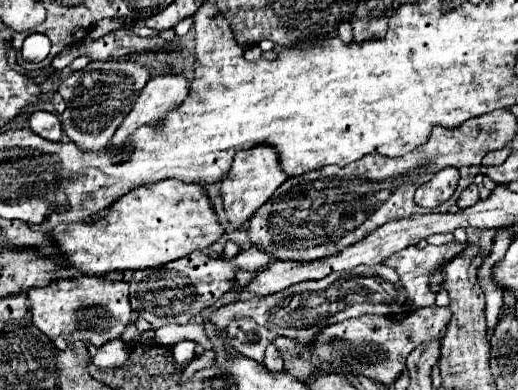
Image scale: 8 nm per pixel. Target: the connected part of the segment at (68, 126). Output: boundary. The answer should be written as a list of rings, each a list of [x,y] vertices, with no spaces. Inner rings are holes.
[[[89,62],[83,70],[73,72],[67,80],[61,82],[59,94],[67,102],[67,110],[61,116],[63,132],[77,144],[83,152],[103,150],[125,114],[131,112],[139,92],[149,80],[145,66],[137,62]]]

